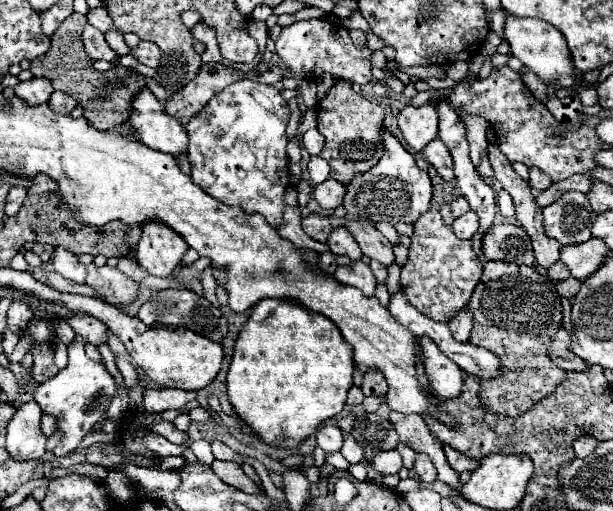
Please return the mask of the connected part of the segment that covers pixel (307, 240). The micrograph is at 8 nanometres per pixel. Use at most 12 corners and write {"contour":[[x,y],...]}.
{"contour":[[286,206],[278,234],[300,250],[328,252],[302,230],[300,210]]}

